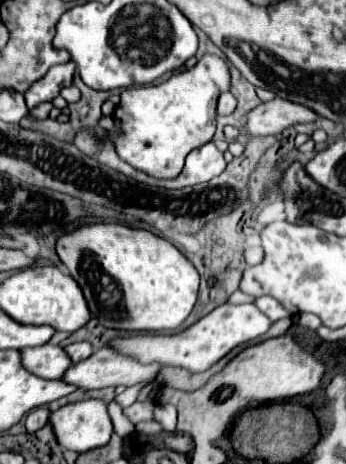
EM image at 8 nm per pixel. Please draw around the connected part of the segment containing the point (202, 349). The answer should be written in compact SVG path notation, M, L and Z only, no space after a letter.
M253 303L245 305L219 305L213 309L209 315L199 319L193 327L185 329L183 333L177 335L143 335L143 337L131 337L131 339L117 339L111 343L111 347L123 351L125 355L135 355L139 361L151 363L159 361L163 365L173 365L173 367L183 367L193 373L197 371L207 371L211 365L215 365L219 359L223 359L229 351L235 347L253 341L269 331L273 321L263 315Z

